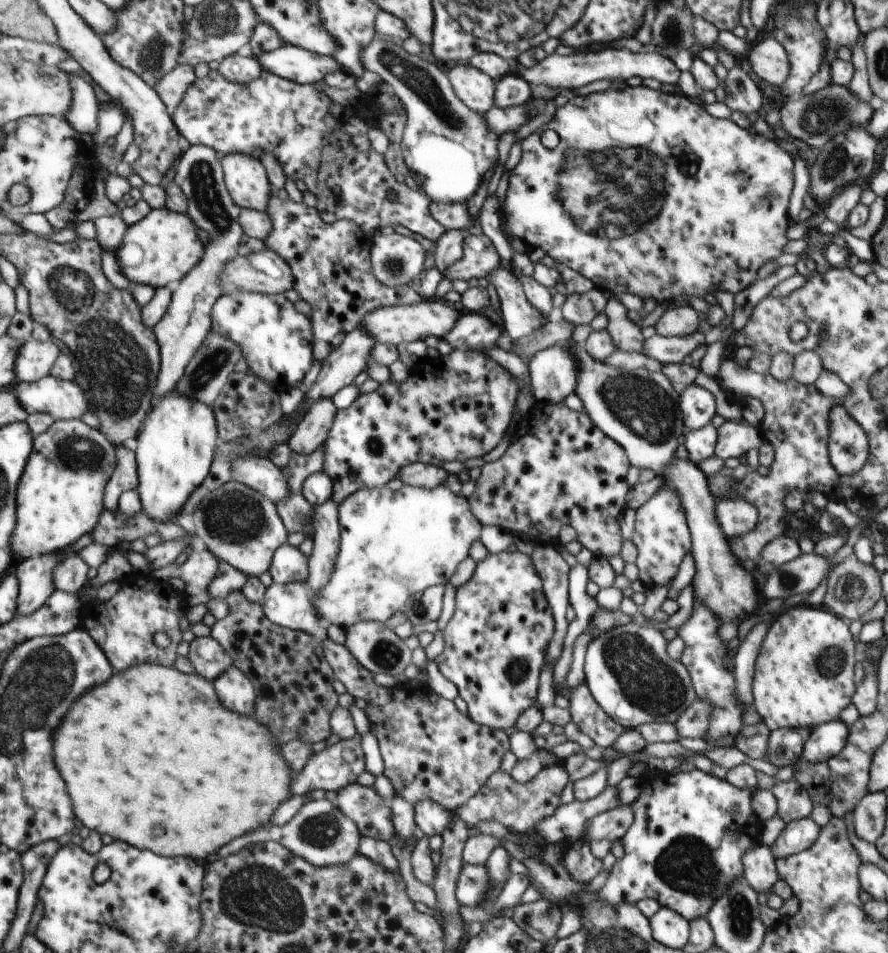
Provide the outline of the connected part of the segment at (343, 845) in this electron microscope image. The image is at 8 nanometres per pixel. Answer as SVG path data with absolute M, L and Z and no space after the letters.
M327 799L311 800L305 803L296 816L284 826L278 827L271 824L260 826L255 831L248 832L244 836L238 836L236 840L232 840L232 844L226 844L224 848L220 848L218 856L231 856L248 844L275 841L290 850L290 853L300 856L313 866L328 867L349 862L358 854L360 836L356 824L344 817L332 802Z

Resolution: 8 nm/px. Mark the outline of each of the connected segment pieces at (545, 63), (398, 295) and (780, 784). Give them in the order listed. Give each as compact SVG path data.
M611 47L588 53L574 53L569 56L561 56L560 53L555 51L550 56L547 55L542 62L538 62L533 68L525 68L516 63L516 72L530 84L542 84L553 88L560 87L562 90L577 89L599 80L626 81L633 76L639 76L642 79L650 78L650 80L653 78L662 85L676 85L681 74L672 59L658 53L634 54L634 52L625 48L616 50Z
M276 195L269 199L266 211L270 218L271 231L263 241L266 249L272 250L280 259L283 259L290 268L293 277L293 289L300 298L310 305L311 332L313 333L313 358L320 362L337 349L344 338L355 329L366 314L386 305L414 305L424 300L421 294L410 286L388 287L380 283L373 274L371 262L371 247L373 237L364 233L364 230L349 219L339 219L332 223L321 220L318 210L310 208L303 202L280 200Z
M792 778L790 781L777 781L771 789L777 801L777 816L788 825L790 822L811 817L813 810L813 803L811 802L808 792L802 785Z

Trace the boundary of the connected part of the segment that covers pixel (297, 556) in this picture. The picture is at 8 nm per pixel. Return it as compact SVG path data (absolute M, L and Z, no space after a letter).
M286 543L274 554L268 571L274 583L306 583L309 576L308 560L298 547Z

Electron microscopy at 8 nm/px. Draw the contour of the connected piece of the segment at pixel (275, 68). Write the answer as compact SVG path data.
M283 45L274 51L261 53L255 60L261 70L279 78L300 84L322 83L324 76L335 70L343 70L332 55L318 55L291 45Z

